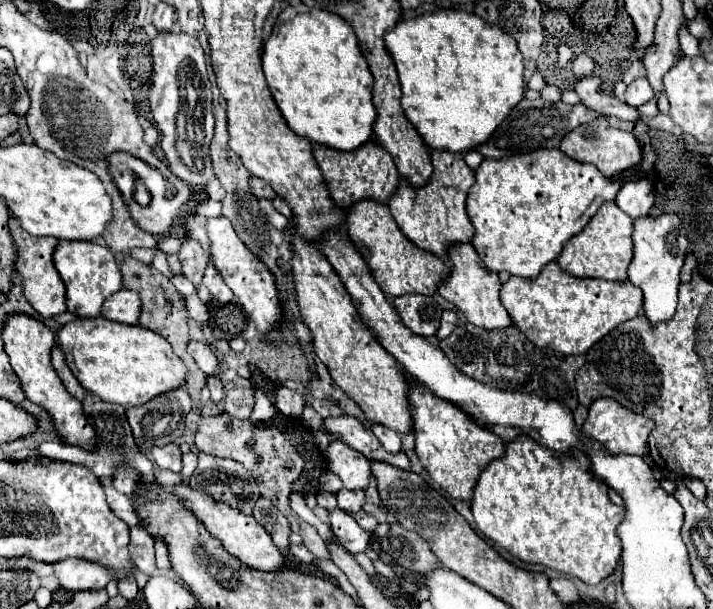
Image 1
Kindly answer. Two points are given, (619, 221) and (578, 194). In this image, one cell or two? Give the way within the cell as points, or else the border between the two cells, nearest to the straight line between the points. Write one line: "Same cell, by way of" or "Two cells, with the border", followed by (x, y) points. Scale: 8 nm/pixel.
Two cells, with the border (557, 261), (564, 245), (574, 235), (584, 230), (589, 220), (598, 212), (598, 209), (606, 201), (615, 201)

